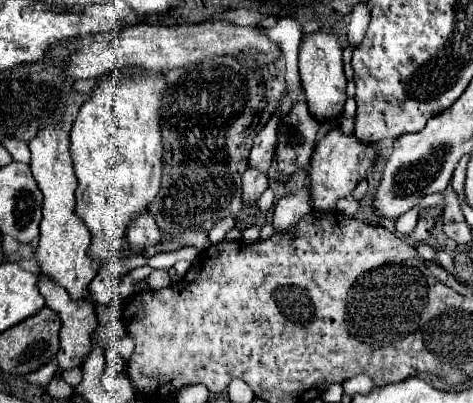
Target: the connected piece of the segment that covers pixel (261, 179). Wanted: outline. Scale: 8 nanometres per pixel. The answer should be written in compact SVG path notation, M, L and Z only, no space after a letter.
M248 169L242 175L242 203L244 207L254 207L260 195L268 189L268 177L264 173L258 173L254 169Z

